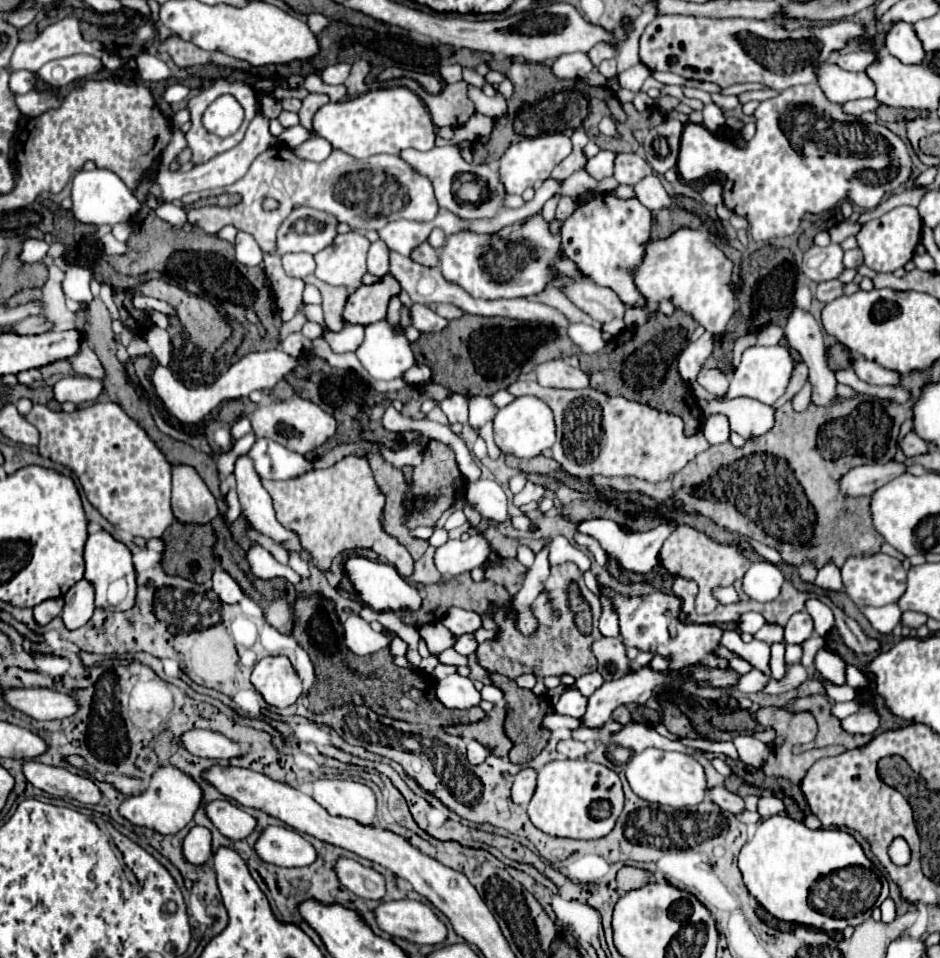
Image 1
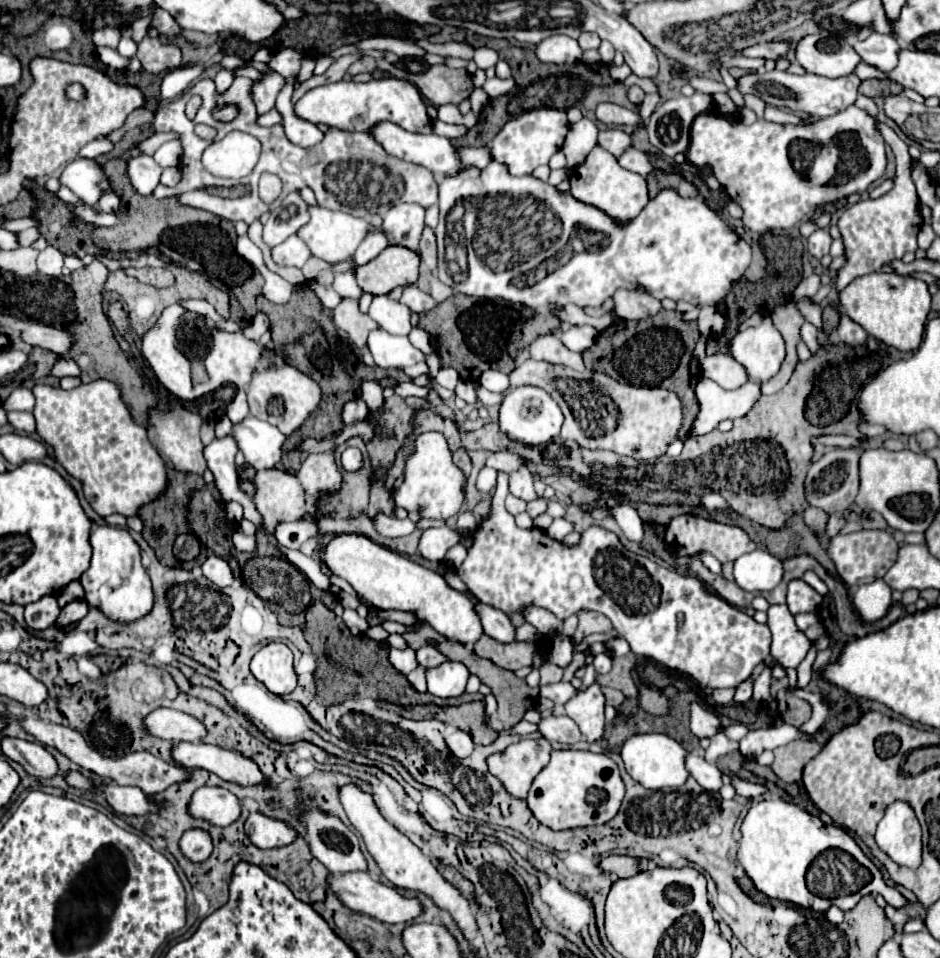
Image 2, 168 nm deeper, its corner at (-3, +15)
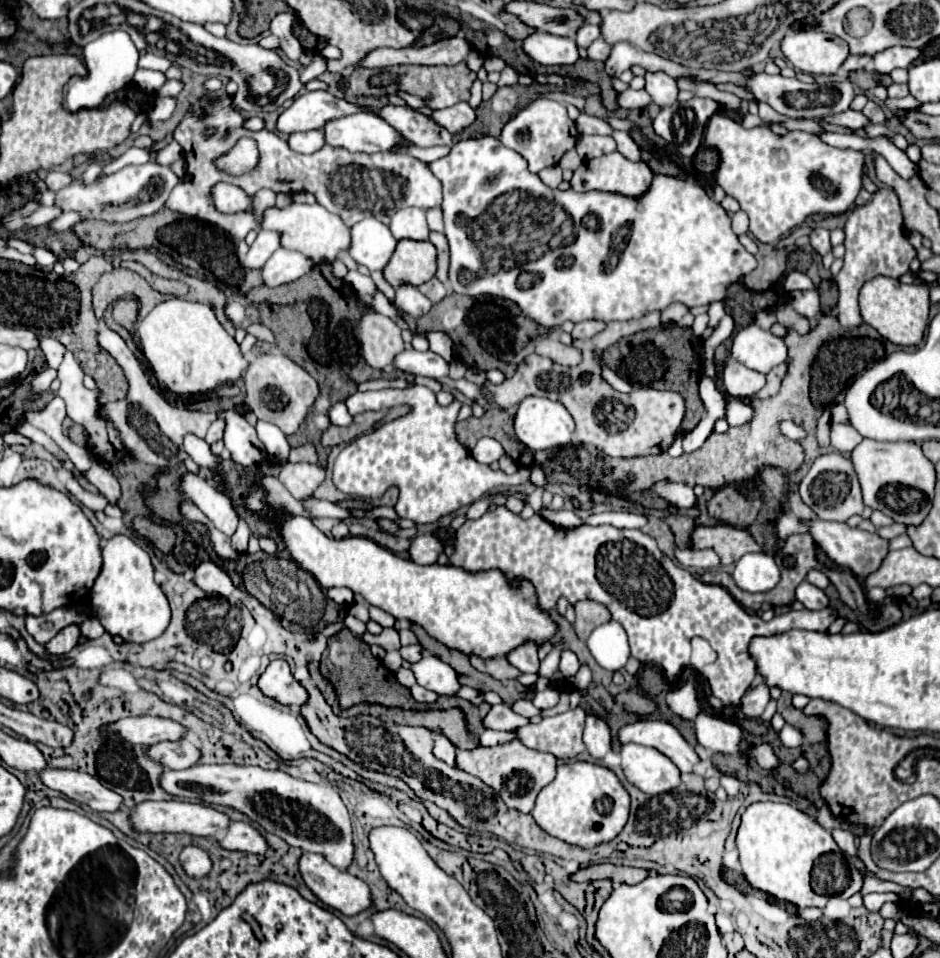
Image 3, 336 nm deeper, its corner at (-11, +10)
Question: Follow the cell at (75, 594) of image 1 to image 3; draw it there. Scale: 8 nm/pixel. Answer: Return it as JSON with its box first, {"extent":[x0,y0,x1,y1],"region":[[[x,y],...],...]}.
{"extent":[46,625,80,655],"region":[[[68,625],[52,641],[46,643],[46,651],[52,655],[64,655],[78,643],[78,639],[80,639],[80,627]]]}

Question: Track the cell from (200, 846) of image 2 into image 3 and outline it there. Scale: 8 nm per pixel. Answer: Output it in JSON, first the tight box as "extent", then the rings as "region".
{"extent":[180,845,212,877],"region":[[[188,845],[182,849],[180,863],[190,877],[204,877],[212,869],[212,861],[210,861],[208,853],[196,845]]]}

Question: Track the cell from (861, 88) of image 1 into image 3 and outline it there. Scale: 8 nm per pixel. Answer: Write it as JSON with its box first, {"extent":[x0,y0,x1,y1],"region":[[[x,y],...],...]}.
{"extent":[782,31,848,75],"region":[[[798,31],[782,39],[782,53],[788,63],[802,73],[834,75],[848,59],[848,43],[824,31]]]}

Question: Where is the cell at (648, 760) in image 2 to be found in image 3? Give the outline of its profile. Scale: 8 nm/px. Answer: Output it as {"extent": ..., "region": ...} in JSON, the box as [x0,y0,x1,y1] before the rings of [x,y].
{"extent":[622,743,680,795],"region":[[[628,743],[622,745],[622,769],[626,779],[648,795],[668,793],[680,787],[680,769],[658,749]]]}

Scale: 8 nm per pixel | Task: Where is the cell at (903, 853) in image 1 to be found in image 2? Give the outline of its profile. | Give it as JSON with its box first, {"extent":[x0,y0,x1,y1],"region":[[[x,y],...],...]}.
{"extent":[874,802,922,868],"region":[[[892,802],[874,834],[878,848],[896,864],[918,868],[922,864],[922,828],[908,802]]]}

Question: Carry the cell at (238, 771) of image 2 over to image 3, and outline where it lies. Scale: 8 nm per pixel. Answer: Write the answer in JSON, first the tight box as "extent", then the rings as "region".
{"extent":[148,741,202,769],"region":[[[162,741],[160,745],[152,745],[148,749],[148,755],[154,761],[160,761],[168,769],[188,769],[188,767],[196,765],[202,759],[202,751],[198,747],[194,747],[192,743],[188,743],[188,741]]]}

